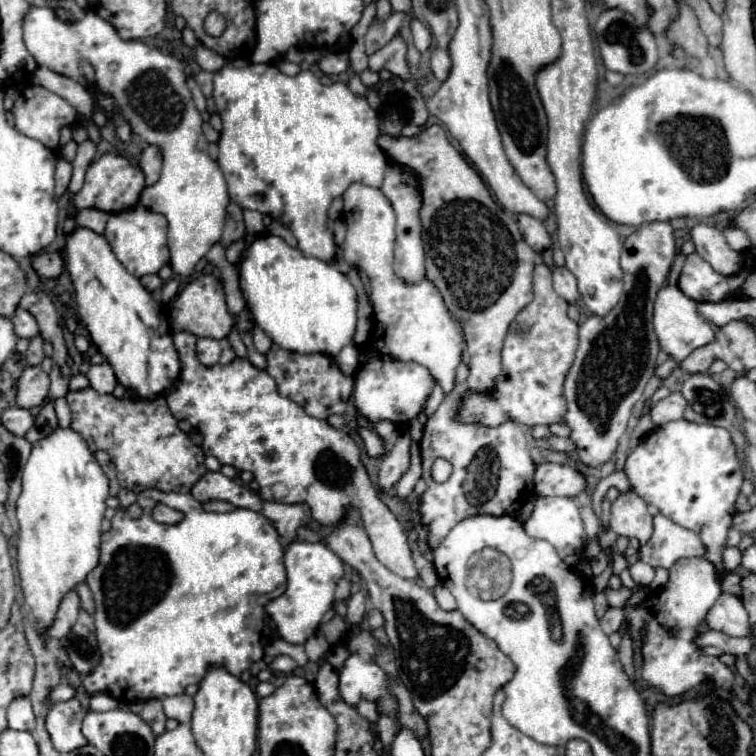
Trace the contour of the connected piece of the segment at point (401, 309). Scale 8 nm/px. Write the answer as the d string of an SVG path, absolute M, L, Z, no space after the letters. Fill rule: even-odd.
M352 184L346 192L344 192L344 222L346 222L346 240L340 246L340 256L354 266L356 270L364 272L368 278L368 292L370 292L370 304L374 308L374 326L376 330L372 332L372 346L378 352L384 354L392 354L400 360L412 360L418 362L422 366L426 366L434 380L440 384L440 388L444 390L444 394L450 394L456 386L456 368L462 362L462 350L464 350L464 338L462 332L458 328L458 324L454 322L454 318L448 314L444 300L440 298L440 292L436 290L436 286L432 282L428 282L426 278L416 284L416 286L408 286L404 284L392 270L392 262L394 262L394 224L396 224L396 214L392 210L390 200L380 192L380 188L372 188L372 186L364 186L364 184Z

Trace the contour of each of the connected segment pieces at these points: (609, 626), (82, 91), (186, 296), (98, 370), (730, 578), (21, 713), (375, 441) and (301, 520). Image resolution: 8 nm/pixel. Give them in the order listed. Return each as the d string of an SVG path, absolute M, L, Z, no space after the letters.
M610 608L610 610L604 614L604 618L600 620L600 626L602 626L602 630L610 636L612 632L618 632L618 630L620 630L622 618L624 618L622 608Z
M38 68L32 74L32 84L58 94L68 104L72 104L80 114L84 114L86 118L92 118L92 98L88 94L88 90L84 86L80 86L78 82L74 82L66 76L60 76L48 68Z
M202 274L194 282L186 284L178 292L174 302L172 302L172 310L170 310L172 332L186 330L186 332L192 332L194 336L206 336L206 338L214 338L214 340L224 340L234 324L236 324L234 316L230 316L230 312L226 310L224 286L212 274Z
M102 362L102 364L96 364L96 366L90 366L90 370L86 372L88 380L90 380L90 386L98 392L98 394L112 394L114 386L118 384L116 382L116 376L110 368L110 364Z
M728 572L728 574L722 578L722 590L724 590L724 592L728 592L728 594L734 594L734 596L740 596L740 594L742 594L740 580L742 580L742 576L740 576L740 574Z
M18 696L12 700L12 704L8 708L8 726L12 730L26 730L26 732L34 730L36 718L34 718L28 696Z
M362 428L360 434L362 434L362 438L364 438L368 456L372 456L372 458L382 456L382 440L380 440L380 436L378 436L376 432L372 432L372 430L366 430L366 428Z
M264 502L262 514L270 518L288 544L296 542L296 530L308 524L308 516L304 506L300 504L280 504L280 502Z

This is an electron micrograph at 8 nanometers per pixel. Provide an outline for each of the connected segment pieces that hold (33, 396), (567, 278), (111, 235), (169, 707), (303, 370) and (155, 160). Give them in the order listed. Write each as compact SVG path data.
M30 366L22 372L18 380L18 396L16 402L20 408L34 408L42 406L48 398L50 378L40 366Z
M556 268L552 272L552 278L554 278L554 290L558 292L558 296L562 296L568 304L574 304L580 296L574 274L568 268Z
M136 206L132 210L112 214L106 226L106 240L112 246L116 258L122 262L122 266L134 274L136 278L144 274L156 274L164 264L168 264L170 252L166 244L166 222L162 214L152 214L150 210L144 210L144 206Z
M188 694L172 696L172 698L162 698L164 704L164 714L166 718L176 718L180 724L190 724L192 712L194 712L194 700Z
M276 344L266 354L268 368L266 372L276 378L278 392L304 408L306 414L314 418L328 418L332 414L344 414L348 400L352 396L354 380L340 372L336 360L328 354L296 354L280 350Z
M148 146L144 152L142 152L142 158L140 158L140 168L144 170L146 174L146 186L152 186L158 176L160 176L160 170L162 170L162 154L156 146Z

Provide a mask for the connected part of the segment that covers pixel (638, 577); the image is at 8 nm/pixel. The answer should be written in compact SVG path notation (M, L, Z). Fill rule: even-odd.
M640 560L634 562L628 570L634 570L632 572L632 580L636 584L650 584L652 578L654 578L654 568L648 566L648 564L644 564L644 562L640 562Z

